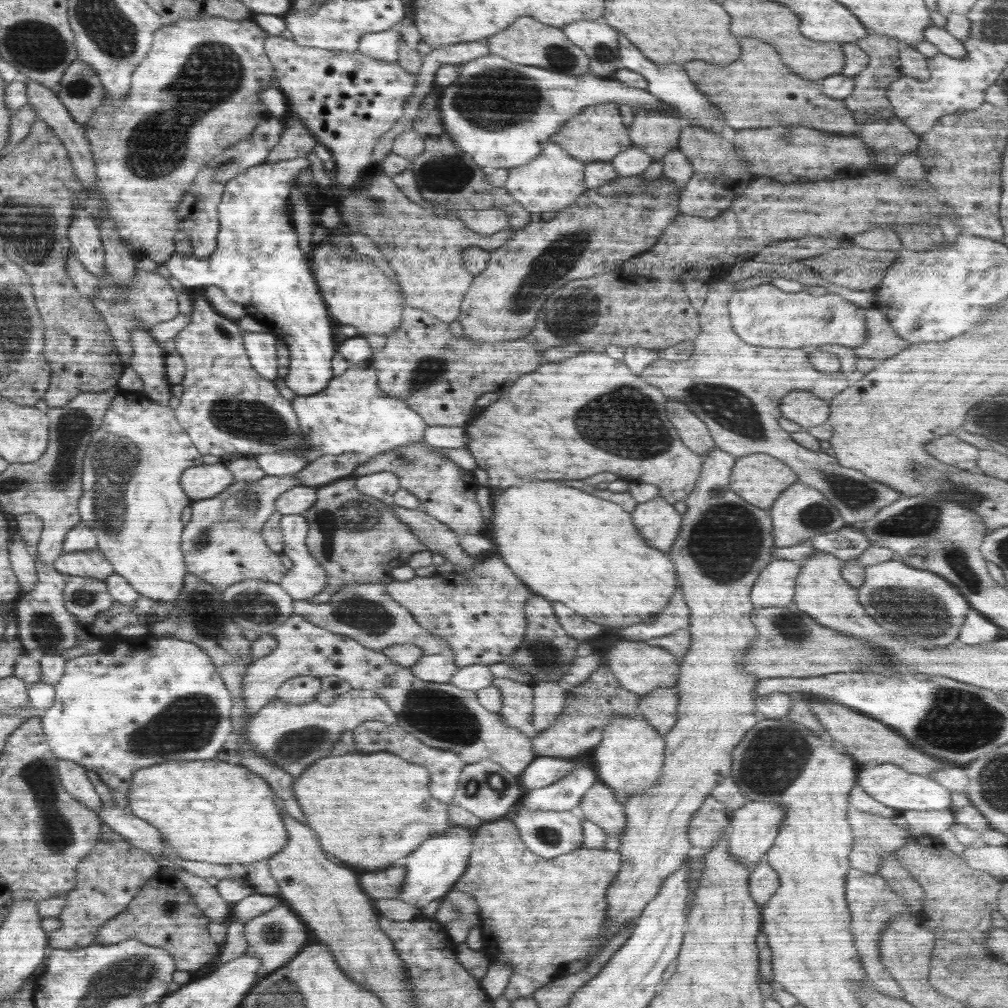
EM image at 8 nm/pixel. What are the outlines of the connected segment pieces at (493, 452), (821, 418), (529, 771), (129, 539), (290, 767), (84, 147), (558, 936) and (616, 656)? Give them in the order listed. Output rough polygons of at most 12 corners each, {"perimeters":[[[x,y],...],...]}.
{"perimeters":[[[604,349],[465,427],[488,487],[608,472],[685,502],[703,455]],[[790,391],[781,416],[804,429],[826,422],[828,401],[810,391]],[[536,757],[519,776],[522,791],[543,789],[592,760]],[[118,392],[84,458],[81,522],[177,612],[203,463],[172,408]],[[375,692],[330,705],[276,698],[244,723],[256,756],[298,779],[369,720],[397,724]],[[21,77],[27,104],[63,141],[76,175],[90,195],[97,186],[95,160],[84,125],[58,95]],[[476,827],[453,889],[478,902],[509,1000],[598,955],[620,850],[544,860]],[[645,641],[602,656],[619,685],[642,697],[677,685],[680,660]]]}

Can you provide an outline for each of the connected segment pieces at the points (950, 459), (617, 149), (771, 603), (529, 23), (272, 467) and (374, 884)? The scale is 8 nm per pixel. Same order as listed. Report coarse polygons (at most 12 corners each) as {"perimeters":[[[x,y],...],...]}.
{"perimeters":[[[950,434],[924,444],[936,460],[976,470],[979,448]],[[616,103],[590,105],[550,136],[584,163],[632,146]],[[773,559],[750,593],[754,608],[793,606],[802,561]],[[530,16],[488,38],[492,54],[572,76],[588,56]],[[296,451],[255,455],[268,476],[296,475],[307,460]],[[406,868],[368,871],[359,886],[373,900],[397,898]]]}

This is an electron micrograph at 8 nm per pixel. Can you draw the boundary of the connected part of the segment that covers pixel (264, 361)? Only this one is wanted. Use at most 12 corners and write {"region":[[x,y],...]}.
{"region":[[242,331],[252,366],[275,382],[278,340],[270,333]]}

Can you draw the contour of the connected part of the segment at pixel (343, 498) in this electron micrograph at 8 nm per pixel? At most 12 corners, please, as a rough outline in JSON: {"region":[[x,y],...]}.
{"region":[[352,476],[317,489],[306,547],[347,584],[390,578],[427,550]]}

